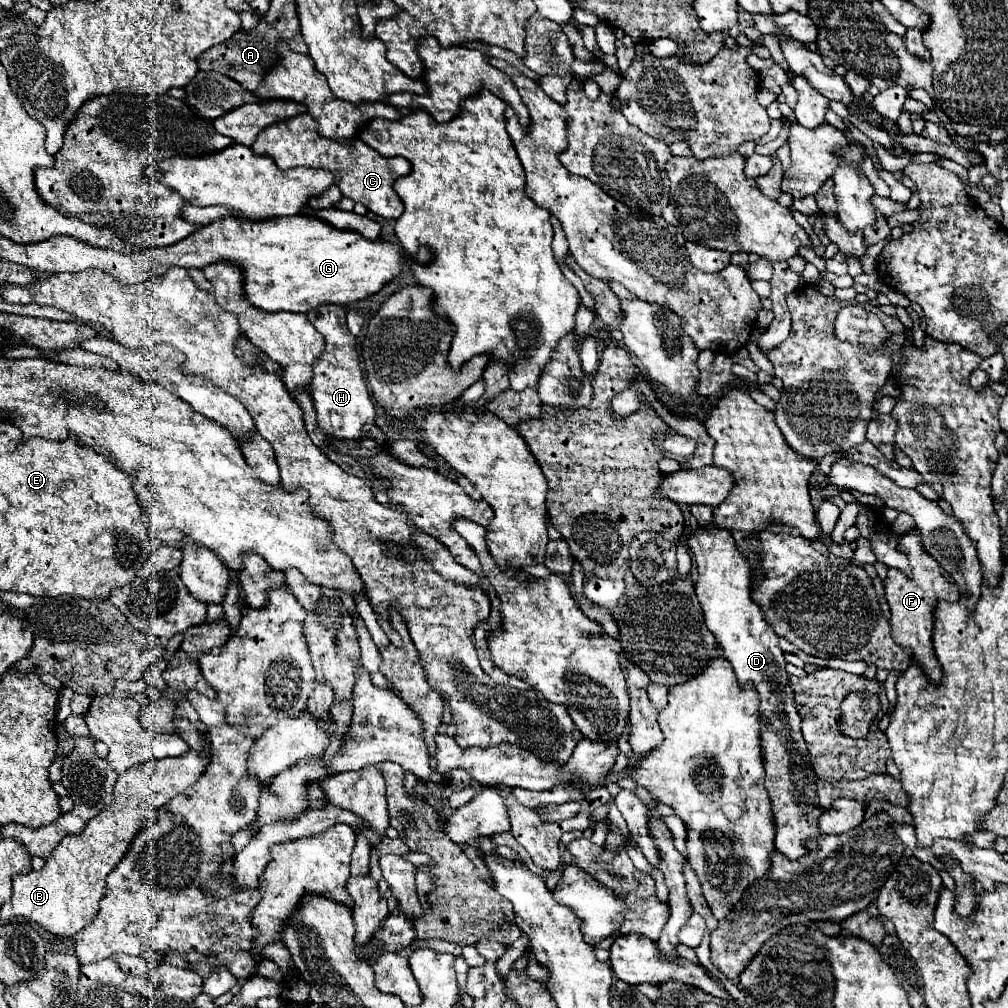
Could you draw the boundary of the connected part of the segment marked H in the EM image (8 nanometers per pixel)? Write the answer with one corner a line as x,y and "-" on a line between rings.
321,305
307,313
315,329
325,337
325,351
315,365
311,397
317,411
317,425
333,439
361,439
367,423
375,423
375,405
369,397
361,367
355,335
347,329
345,309
339,305

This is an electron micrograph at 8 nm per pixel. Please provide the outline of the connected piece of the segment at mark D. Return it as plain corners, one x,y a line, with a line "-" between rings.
709,525
707,529
699,529
691,539
689,539
689,549
691,555
697,563
697,599
703,607
705,613
705,625
707,629
715,635
717,643
723,649
725,659
731,663
739,687
745,685
753,685
753,689
759,693
759,701
761,701
761,749
763,749
763,765
765,765
765,787
767,793
771,797
773,803
773,815
775,815
775,851
789,857
791,861
809,855
811,851
805,847
807,839
817,839
821,835
819,831
819,817
823,815
823,807
817,803
817,775
807,751
807,743
805,737
801,733
801,717
797,713
797,705
795,705
795,691
791,689
789,683
789,673
785,671
785,653
779,647
779,637
775,635
773,627
767,625
763,611
759,609
759,605
755,605
751,593
751,573
749,573
749,565
743,563
741,555
737,553
733,541
731,541
731,533

